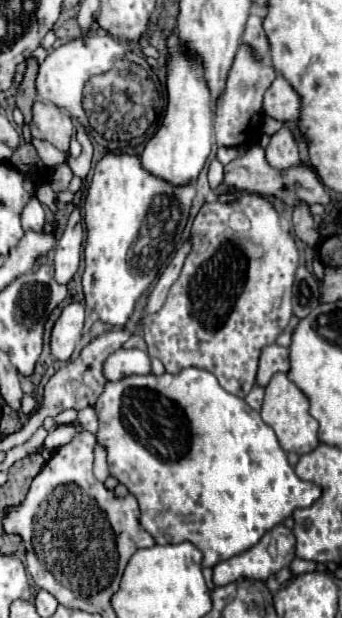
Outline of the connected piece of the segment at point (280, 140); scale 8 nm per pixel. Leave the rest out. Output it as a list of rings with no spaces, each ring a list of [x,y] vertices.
[[[282,127],[278,133],[274,133],[270,137],[270,143],[266,147],[266,159],[268,159],[270,167],[280,169],[280,171],[300,165],[298,145],[296,145],[292,131],[288,127]]]

